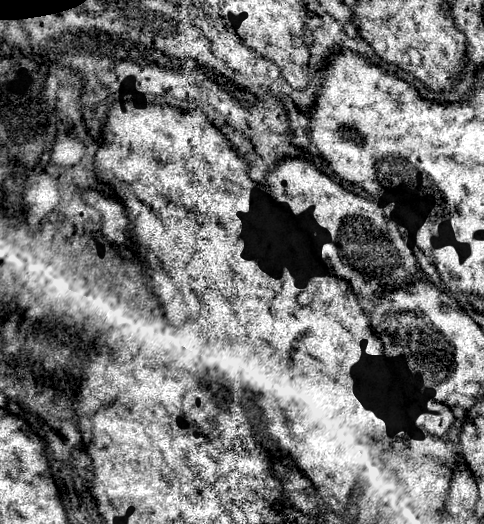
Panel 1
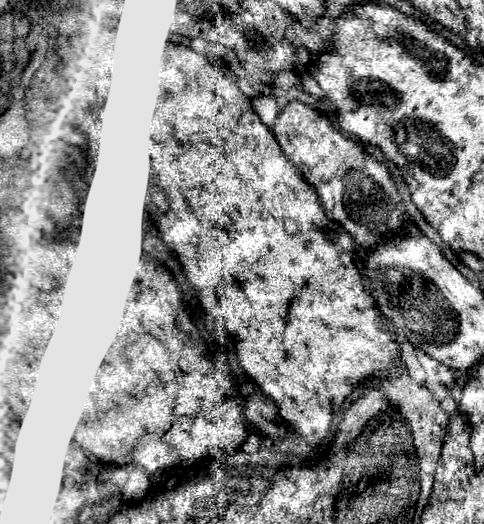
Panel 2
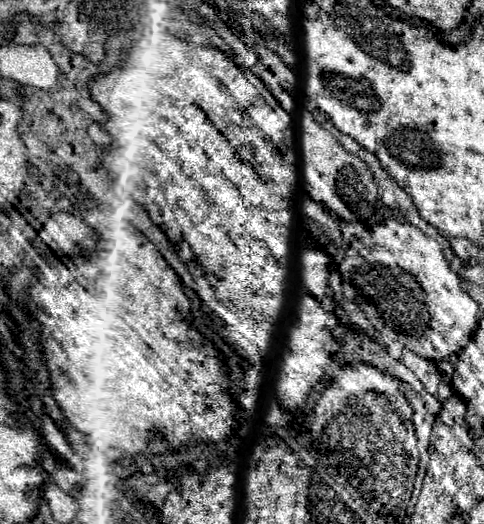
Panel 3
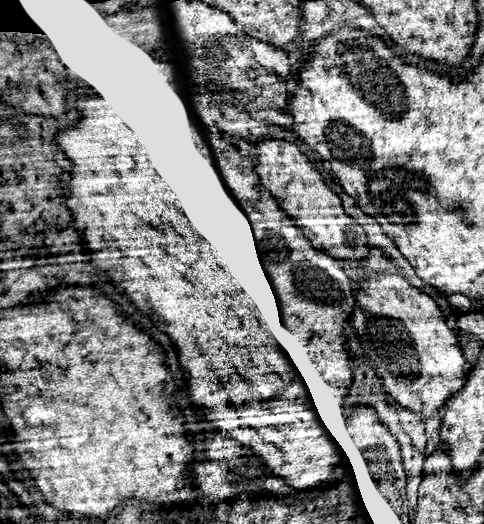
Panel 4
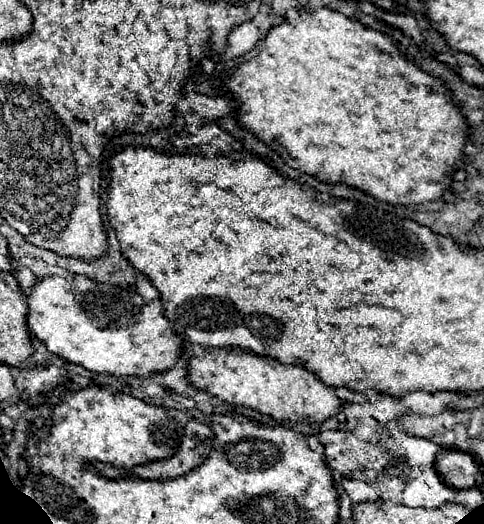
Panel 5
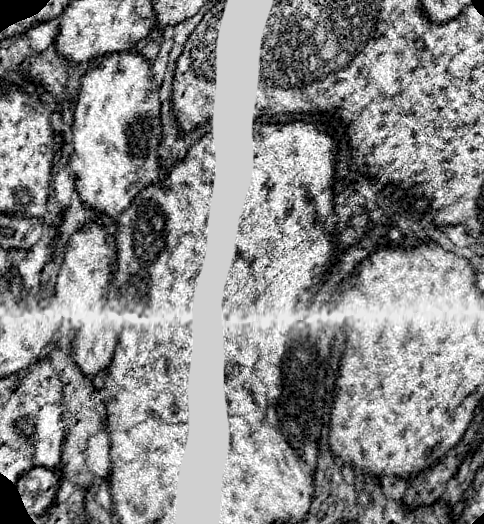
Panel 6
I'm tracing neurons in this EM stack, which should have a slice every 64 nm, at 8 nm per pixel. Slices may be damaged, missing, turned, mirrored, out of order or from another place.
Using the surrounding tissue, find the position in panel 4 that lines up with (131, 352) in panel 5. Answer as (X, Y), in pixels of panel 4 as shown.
(389, 291)

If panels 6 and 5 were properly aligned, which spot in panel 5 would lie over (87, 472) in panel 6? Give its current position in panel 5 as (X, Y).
(445, 415)

